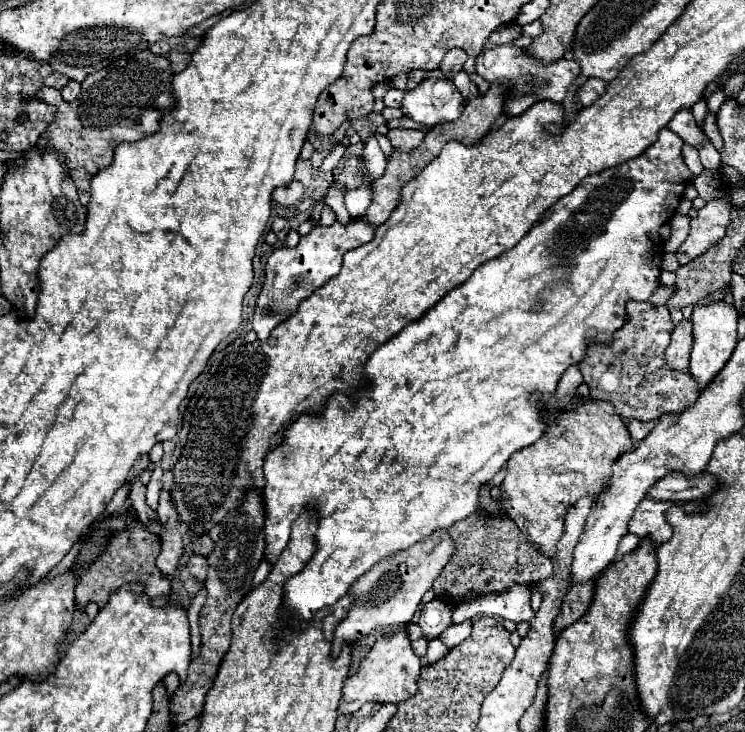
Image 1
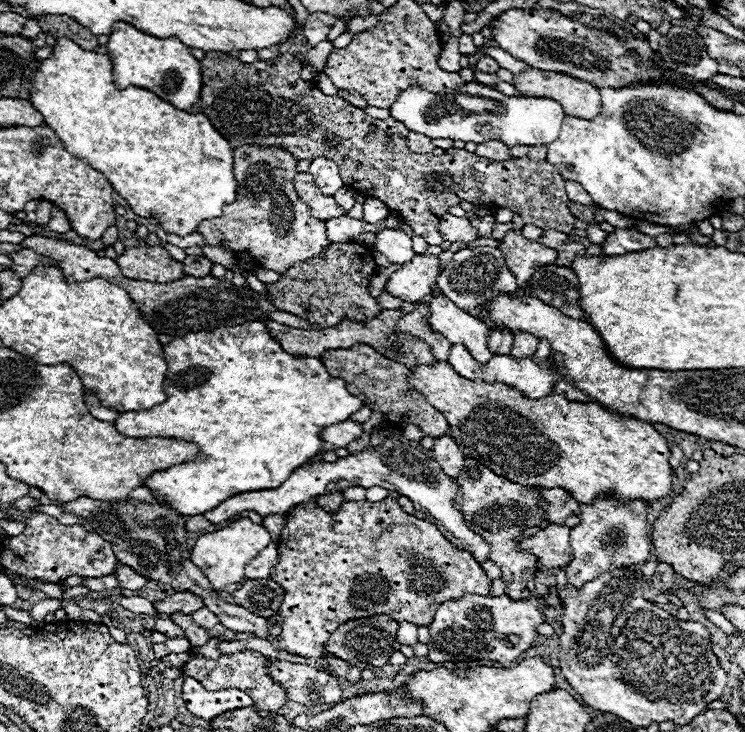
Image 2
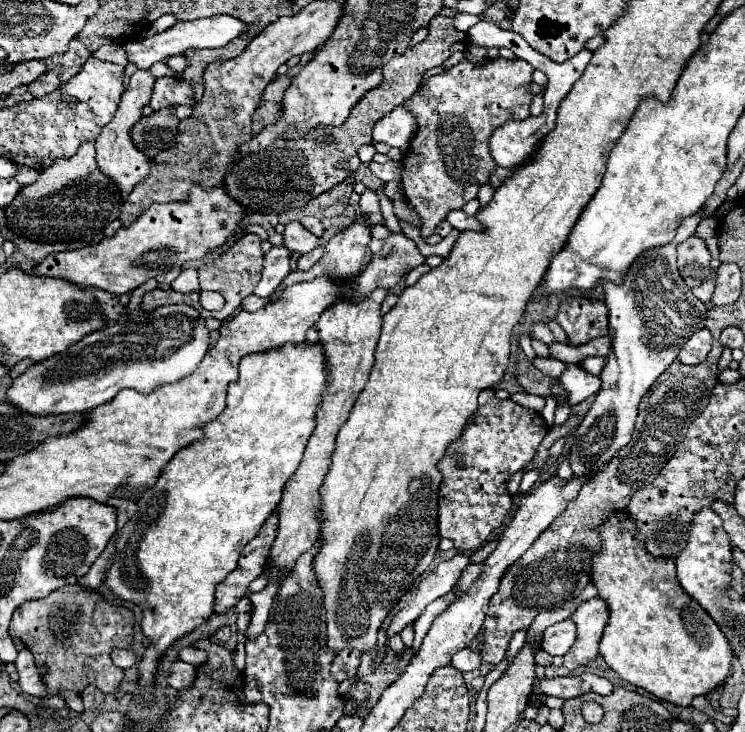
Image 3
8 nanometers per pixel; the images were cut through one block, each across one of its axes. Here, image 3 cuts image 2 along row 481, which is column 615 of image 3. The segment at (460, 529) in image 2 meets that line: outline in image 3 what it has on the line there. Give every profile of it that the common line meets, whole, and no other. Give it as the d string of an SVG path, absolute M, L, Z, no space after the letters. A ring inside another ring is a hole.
M700 212L688 216L670 244L644 252L632 264L622 286L604 284L604 302L610 310L608 336L612 340L612 348L606 358L606 366L600 372L602 388L572 438L570 464L574 474L592 474L602 470L604 464L630 442L642 398L658 376L676 360L686 340L696 330L704 328L708 308L692 294L676 268L676 246L694 234L700 220Z

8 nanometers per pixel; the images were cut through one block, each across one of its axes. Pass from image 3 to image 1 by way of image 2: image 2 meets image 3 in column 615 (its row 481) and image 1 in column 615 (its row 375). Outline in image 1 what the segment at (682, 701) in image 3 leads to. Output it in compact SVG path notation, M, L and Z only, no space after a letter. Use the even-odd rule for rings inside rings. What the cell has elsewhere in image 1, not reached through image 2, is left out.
M574 396L570 400L570 408L564 410L550 410L550 406L544 406L542 402L538 402L542 406L540 414L542 414L542 422L546 426L544 434L540 436L538 442L534 442L528 448L518 450L506 466L506 478L500 484L500 496L502 496L502 508L504 512L516 522L516 526L520 528L520 532L538 548L542 550L546 556L554 556L554 546L560 540L562 532L564 532L564 516L566 516L566 508L574 504L574 500L580 500L586 494L592 494L594 498L598 498L604 490L606 480L610 478L610 462L616 460L620 454L630 452L634 448L632 438L626 430L626 424L622 422L622 418L614 412L614 408L606 402L596 402L590 398L582 398L582 396Z

